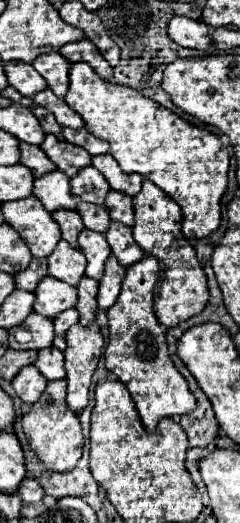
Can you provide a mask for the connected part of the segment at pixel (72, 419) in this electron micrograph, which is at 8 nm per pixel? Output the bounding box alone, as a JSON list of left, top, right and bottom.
[22,381,82,473]

